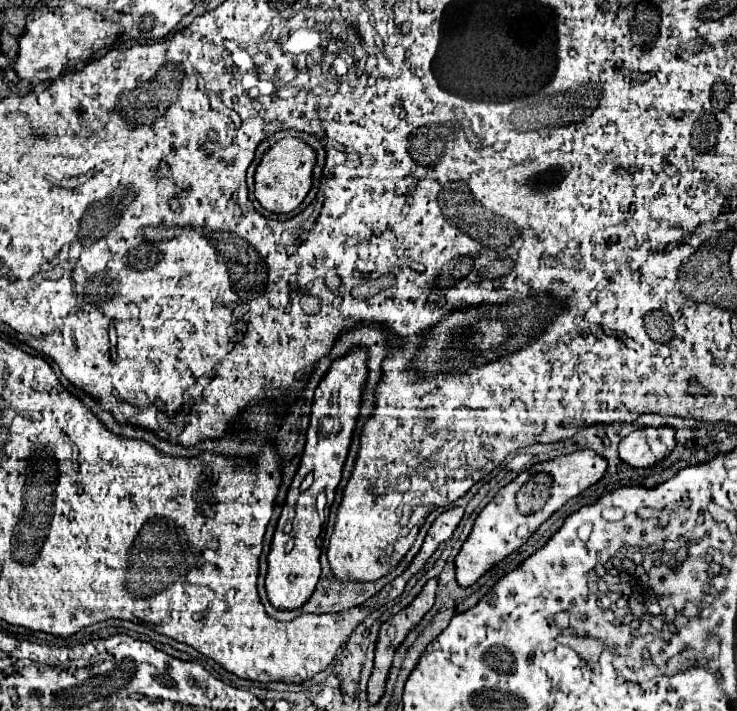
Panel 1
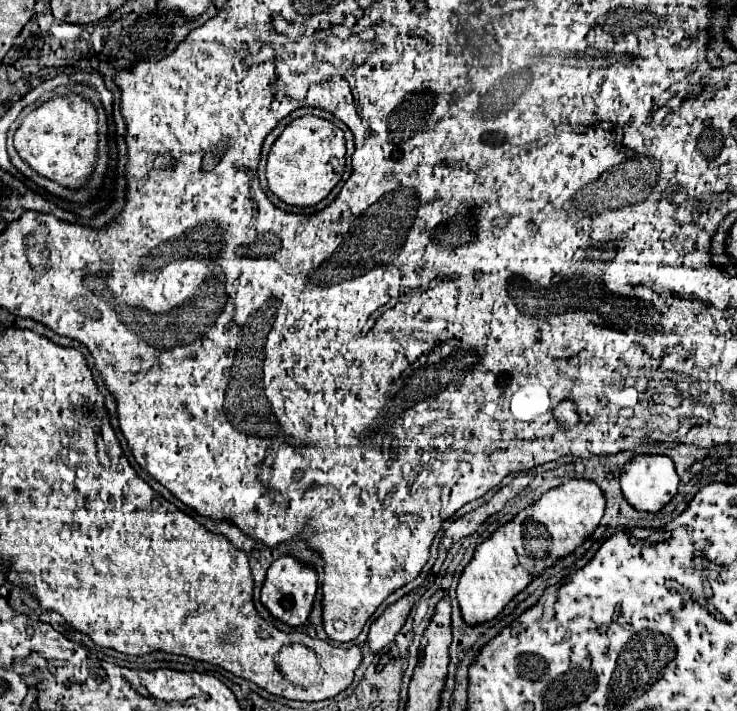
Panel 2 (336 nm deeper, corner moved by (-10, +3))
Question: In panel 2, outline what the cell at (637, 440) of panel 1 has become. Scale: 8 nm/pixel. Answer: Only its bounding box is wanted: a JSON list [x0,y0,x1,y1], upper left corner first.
[619,454,679,512]

